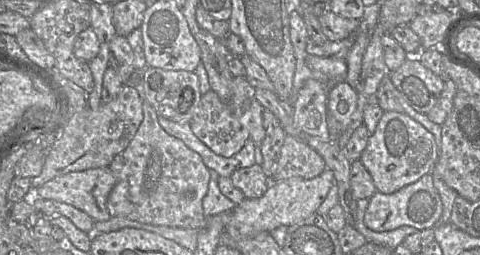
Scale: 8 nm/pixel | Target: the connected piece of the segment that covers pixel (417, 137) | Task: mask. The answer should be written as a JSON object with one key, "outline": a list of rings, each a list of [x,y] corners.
{"outline":[[[384,111],[375,131],[369,136],[360,160],[370,173],[376,190],[391,194],[431,173],[438,153],[435,139],[419,122],[405,112]]]}

